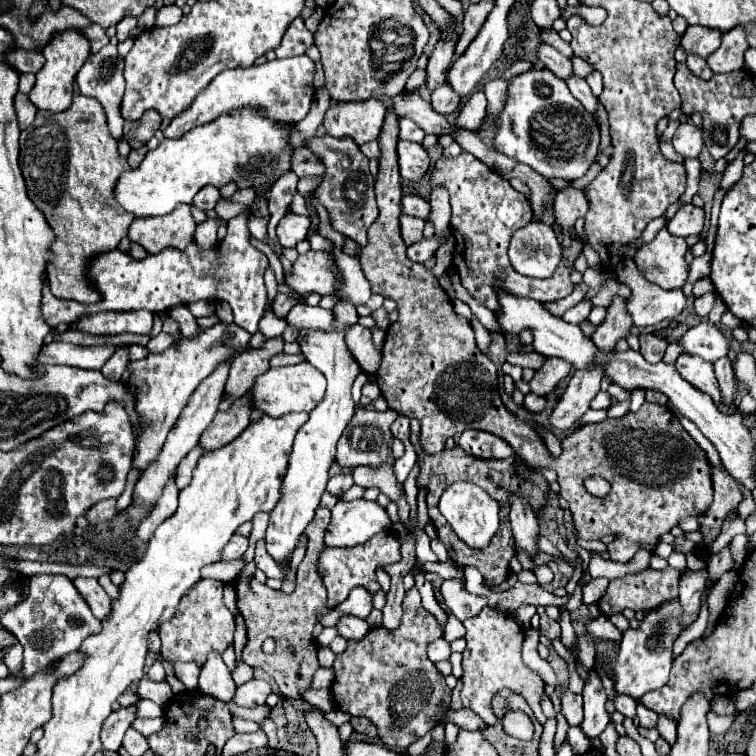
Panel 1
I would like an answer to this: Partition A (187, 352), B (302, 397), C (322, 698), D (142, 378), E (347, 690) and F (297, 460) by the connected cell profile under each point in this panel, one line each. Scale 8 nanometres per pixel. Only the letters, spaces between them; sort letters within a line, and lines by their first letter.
A D
B
C
E
F

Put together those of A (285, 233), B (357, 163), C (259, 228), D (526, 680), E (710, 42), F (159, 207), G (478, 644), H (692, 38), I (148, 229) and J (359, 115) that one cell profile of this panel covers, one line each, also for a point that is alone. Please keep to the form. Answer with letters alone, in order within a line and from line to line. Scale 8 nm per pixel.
A
B
C
D G
E H
F
I
J

